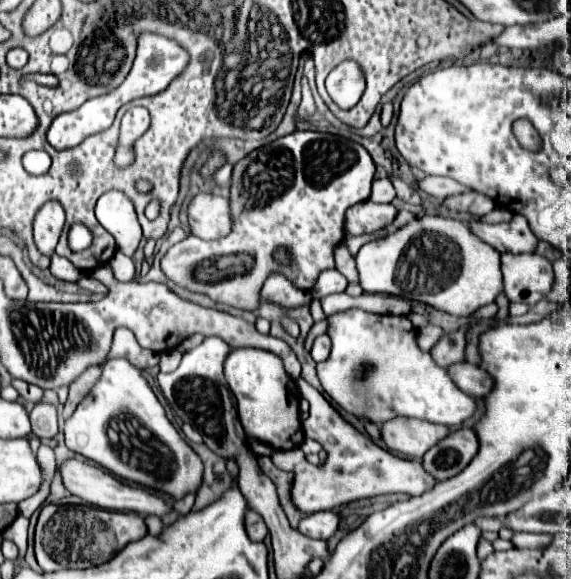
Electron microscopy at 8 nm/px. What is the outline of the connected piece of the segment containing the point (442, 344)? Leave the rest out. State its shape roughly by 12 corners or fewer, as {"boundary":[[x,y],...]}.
{"boundary":[[464,332],[444,334],[430,350],[442,368],[464,360]]}

